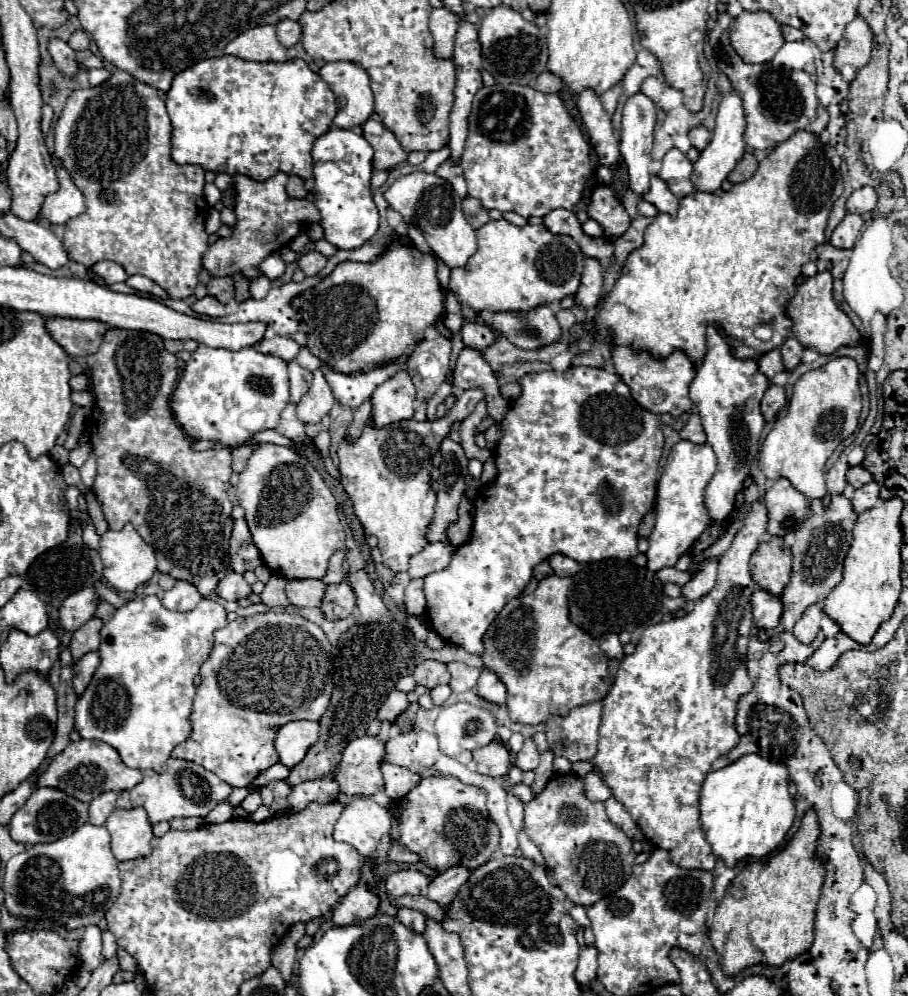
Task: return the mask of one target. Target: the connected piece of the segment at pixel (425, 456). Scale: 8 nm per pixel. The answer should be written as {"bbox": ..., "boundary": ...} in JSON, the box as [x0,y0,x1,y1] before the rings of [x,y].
{"bbox":[338,388,484,572],"boundary":[[[480,388],[464,390],[452,410],[440,420],[402,420],[380,430],[366,426],[356,442],[342,440],[338,446],[340,482],[354,502],[354,512],[366,536],[378,538],[382,562],[392,572],[408,570],[408,560],[428,544],[426,530],[436,506],[436,494],[430,488],[432,454],[440,448],[452,424],[464,420],[482,398],[484,392]]]}

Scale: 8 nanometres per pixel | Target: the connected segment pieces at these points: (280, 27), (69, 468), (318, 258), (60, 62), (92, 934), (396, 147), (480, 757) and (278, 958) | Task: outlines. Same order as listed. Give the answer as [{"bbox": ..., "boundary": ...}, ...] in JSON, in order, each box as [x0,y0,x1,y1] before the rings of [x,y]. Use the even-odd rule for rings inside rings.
[{"bbox":[276,20,302,48],"boundary":[[[280,20],[276,24],[276,34],[278,34],[278,40],[282,46],[290,48],[294,44],[300,42],[300,36],[302,36],[302,28],[298,22],[294,20]]]},{"bbox":[62,462,88,496],"boundary":[[[68,462],[68,464],[64,464],[64,466],[62,466],[62,474],[64,474],[64,480],[66,480],[68,484],[78,486],[78,489],[80,489],[83,496],[88,493],[88,489],[84,484],[82,484],[82,480],[80,480],[80,472],[78,472],[78,468],[76,468],[76,466],[72,466],[70,462]]]},{"bbox":[298,250,326,276],"boundary":[[[310,250],[310,252],[304,252],[300,258],[298,258],[298,266],[304,270],[306,276],[314,276],[318,274],[326,264],[326,256],[322,256],[320,252],[316,250]]]},{"bbox":[48,38,78,78],"boundary":[[[54,38],[50,40],[48,44],[48,52],[52,56],[52,62],[56,64],[56,68],[60,72],[64,72],[64,76],[68,78],[74,78],[78,74],[78,60],[76,60],[76,52],[60,38]]]},{"bbox":[78,926,104,972],"boundary":[[[88,926],[84,928],[84,936],[78,944],[78,960],[80,960],[80,966],[88,972],[92,972],[94,968],[100,966],[100,962],[104,960],[102,954],[102,938],[100,938],[100,930],[98,926]]]},{"bbox":[364,128,406,170],"boundary":[[[384,128],[380,136],[364,134],[364,138],[374,148],[374,168],[376,170],[392,170],[396,164],[406,160],[406,152],[402,150],[402,146],[398,144],[396,136],[390,130]]]},{"bbox":[472,740,510,776],"boundary":[[[492,740],[488,746],[482,746],[472,752],[476,772],[486,776],[506,776],[510,770],[510,752],[500,740]]]},{"bbox":[272,922,306,980],"boundary":[[[298,922],[292,926],[292,930],[282,938],[282,942],[276,946],[272,954],[272,966],[276,966],[286,980],[294,974],[294,962],[296,962],[296,944],[306,934],[306,924]]]}]

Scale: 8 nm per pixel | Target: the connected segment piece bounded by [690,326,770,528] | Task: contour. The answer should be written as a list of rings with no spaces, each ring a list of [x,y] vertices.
[[[708,326],[706,348],[708,352],[704,364],[696,370],[690,384],[690,398],[702,418],[702,426],[708,436],[706,442],[718,458],[716,474],[712,476],[712,482],[708,482],[708,490],[704,490],[704,506],[708,506],[712,524],[728,528],[736,496],[744,488],[744,480],[750,474],[750,464],[758,454],[758,440],[764,428],[760,402],[770,382],[758,372],[758,364],[754,360],[734,358],[726,338],[714,326]]]

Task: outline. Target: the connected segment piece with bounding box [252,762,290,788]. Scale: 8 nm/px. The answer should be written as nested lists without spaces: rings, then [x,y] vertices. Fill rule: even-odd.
[[[278,762],[278,764],[270,766],[264,774],[260,774],[260,776],[252,782],[252,786],[260,788],[260,786],[266,786],[266,784],[270,784],[270,782],[274,782],[274,780],[286,780],[288,774],[290,774],[290,768]]]

